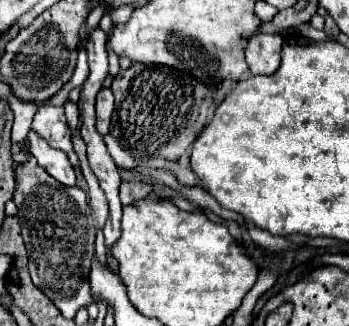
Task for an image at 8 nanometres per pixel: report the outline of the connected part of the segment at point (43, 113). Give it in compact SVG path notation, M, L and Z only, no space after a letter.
M50 102L40 104L32 128L52 146L58 148L62 152L68 154L68 158L73 167L79 166L79 159L76 155L71 141L71 131L66 124L66 116L64 116L64 106L54 106Z

